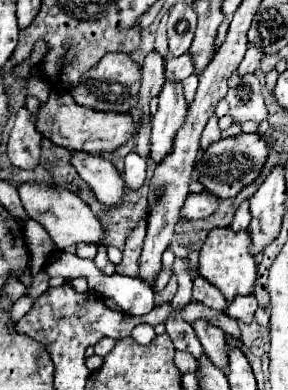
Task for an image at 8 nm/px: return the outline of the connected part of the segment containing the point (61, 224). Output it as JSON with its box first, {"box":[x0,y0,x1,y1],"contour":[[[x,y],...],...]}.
{"box":[18,182,104,250],"contour":[[[24,182],[18,186],[24,210],[28,212],[28,216],[36,222],[40,222],[46,232],[50,234],[50,238],[54,240],[58,250],[64,250],[72,244],[80,244],[80,242],[92,242],[98,244],[100,238],[104,236],[102,224],[98,222],[98,218],[92,214],[92,210],[86,206],[84,200],[80,200],[74,192],[68,192],[66,188],[60,186],[48,186],[48,184],[40,184],[40,182]]]}

